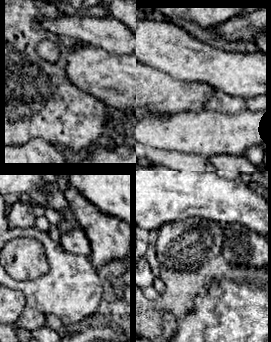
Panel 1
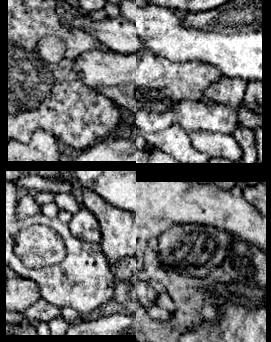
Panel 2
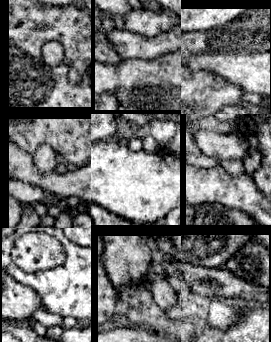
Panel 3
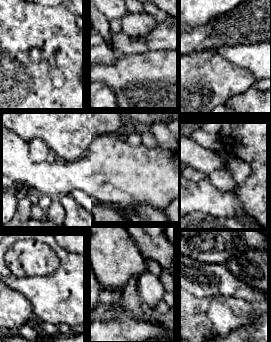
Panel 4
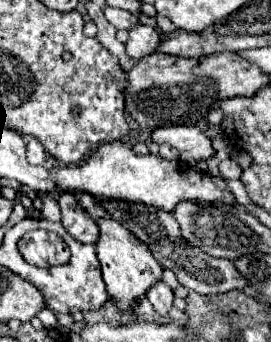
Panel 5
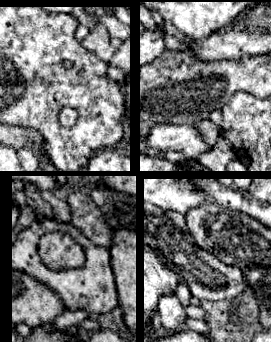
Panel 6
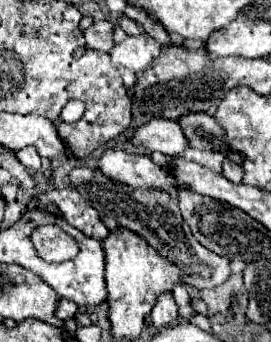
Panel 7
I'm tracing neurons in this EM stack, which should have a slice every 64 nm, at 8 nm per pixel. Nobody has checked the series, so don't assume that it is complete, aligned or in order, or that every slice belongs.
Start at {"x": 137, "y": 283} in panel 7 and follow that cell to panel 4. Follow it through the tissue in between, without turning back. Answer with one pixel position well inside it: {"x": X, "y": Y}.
{"x": 116, "y": 258}

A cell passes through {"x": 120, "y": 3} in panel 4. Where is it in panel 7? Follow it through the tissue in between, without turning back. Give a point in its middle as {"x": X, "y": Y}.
{"x": 129, "y": 26}

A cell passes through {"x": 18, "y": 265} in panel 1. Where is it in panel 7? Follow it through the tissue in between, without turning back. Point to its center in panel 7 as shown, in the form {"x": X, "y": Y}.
{"x": 53, "y": 243}

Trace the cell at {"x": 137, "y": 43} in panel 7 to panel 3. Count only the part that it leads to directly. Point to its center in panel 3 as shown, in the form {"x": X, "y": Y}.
{"x": 150, "y": 23}

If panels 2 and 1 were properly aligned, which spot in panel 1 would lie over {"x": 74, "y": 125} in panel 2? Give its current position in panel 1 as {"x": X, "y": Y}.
{"x": 72, "y": 128}

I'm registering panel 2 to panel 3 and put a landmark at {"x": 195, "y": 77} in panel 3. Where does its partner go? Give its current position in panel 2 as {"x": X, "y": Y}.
{"x": 188, "y": 60}

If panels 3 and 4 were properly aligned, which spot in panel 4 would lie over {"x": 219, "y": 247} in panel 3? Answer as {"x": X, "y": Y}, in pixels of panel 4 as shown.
{"x": 217, "y": 245}

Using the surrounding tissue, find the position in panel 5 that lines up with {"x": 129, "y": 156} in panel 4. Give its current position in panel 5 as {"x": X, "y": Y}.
{"x": 132, "y": 164}

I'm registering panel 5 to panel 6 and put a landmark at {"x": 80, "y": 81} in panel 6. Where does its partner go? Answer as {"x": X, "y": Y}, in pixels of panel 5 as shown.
{"x": 86, "y": 75}

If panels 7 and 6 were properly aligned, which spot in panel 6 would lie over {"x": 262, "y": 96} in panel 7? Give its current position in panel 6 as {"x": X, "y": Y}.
{"x": 266, "y": 98}

